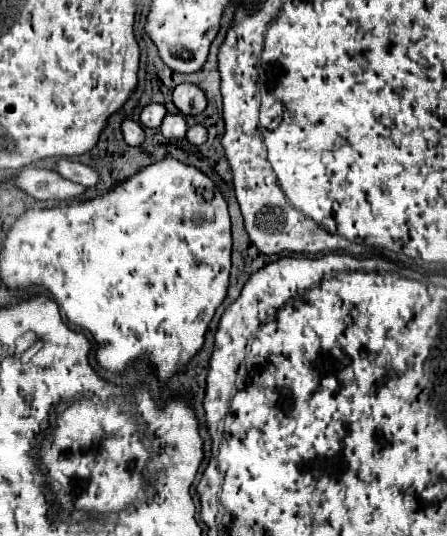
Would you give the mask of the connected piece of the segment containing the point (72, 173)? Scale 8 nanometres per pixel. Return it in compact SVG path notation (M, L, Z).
M61 158L55 166L55 170L71 180L71 182L77 182L77 184L83 184L83 186L95 186L99 182L99 176L93 168L81 164L81 162L73 162L73 160L67 160L67 158Z

